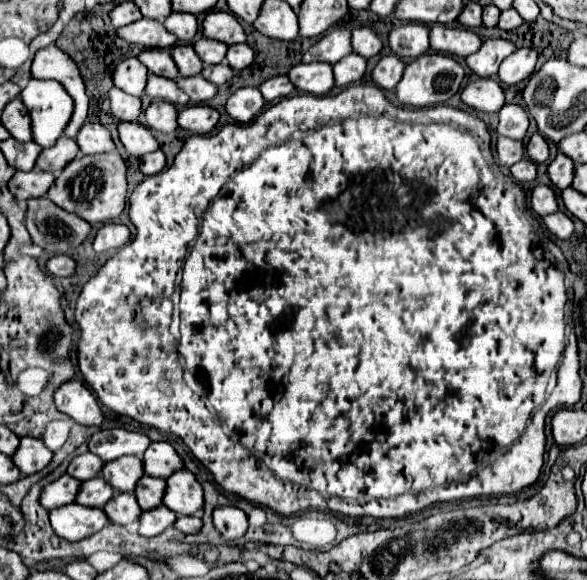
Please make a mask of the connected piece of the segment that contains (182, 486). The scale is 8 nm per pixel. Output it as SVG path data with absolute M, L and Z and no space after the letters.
M182 468L166 480L164 506L168 506L178 516L190 516L204 506L202 486L190 470Z

